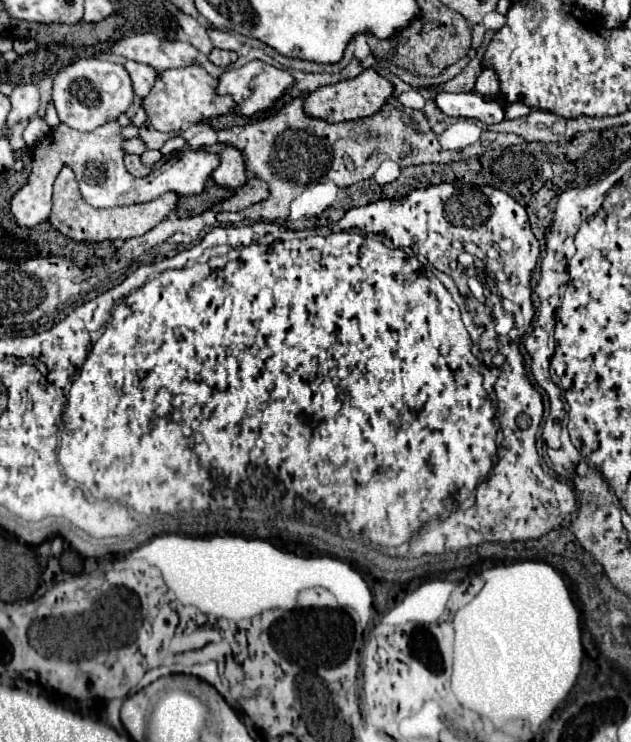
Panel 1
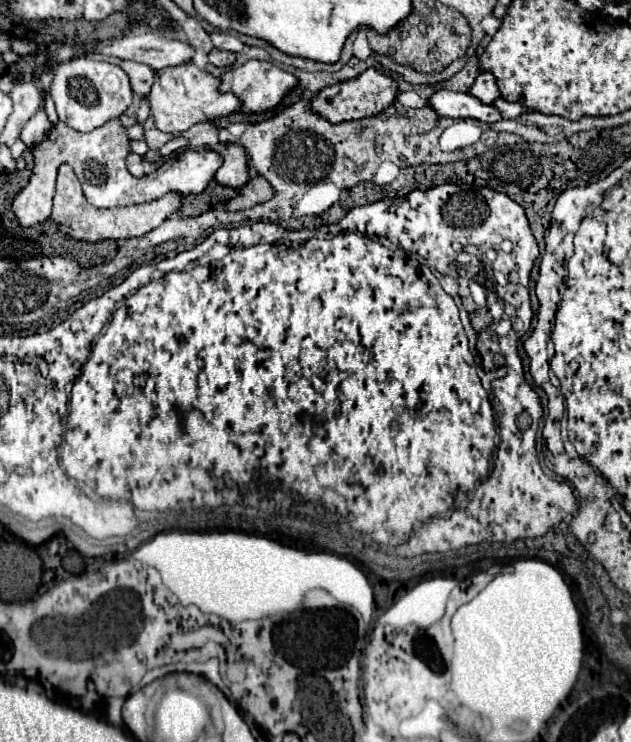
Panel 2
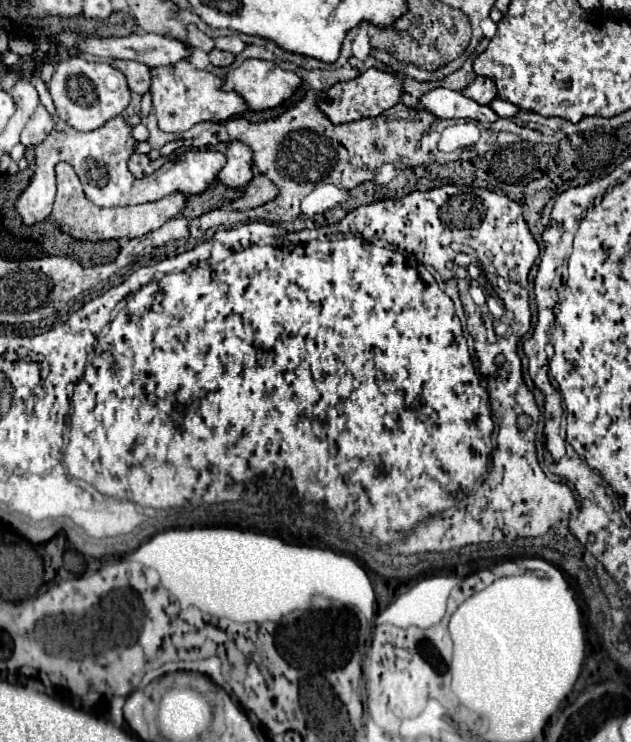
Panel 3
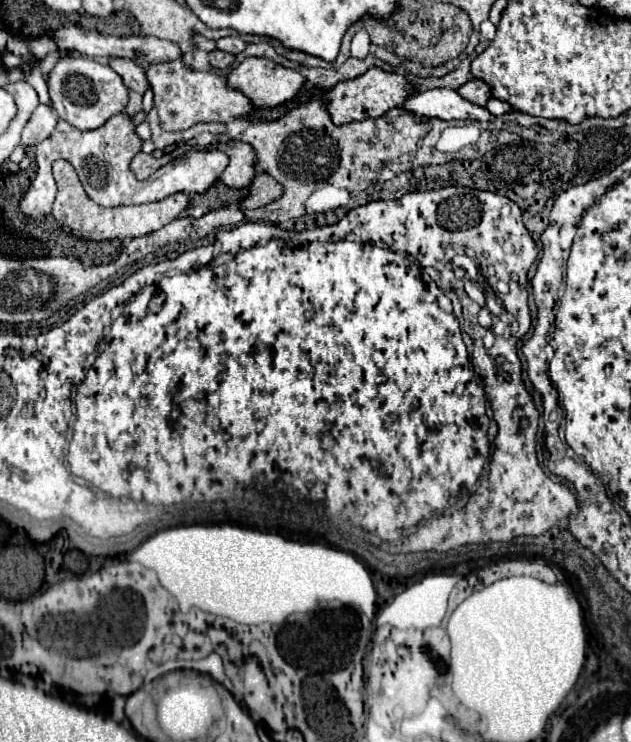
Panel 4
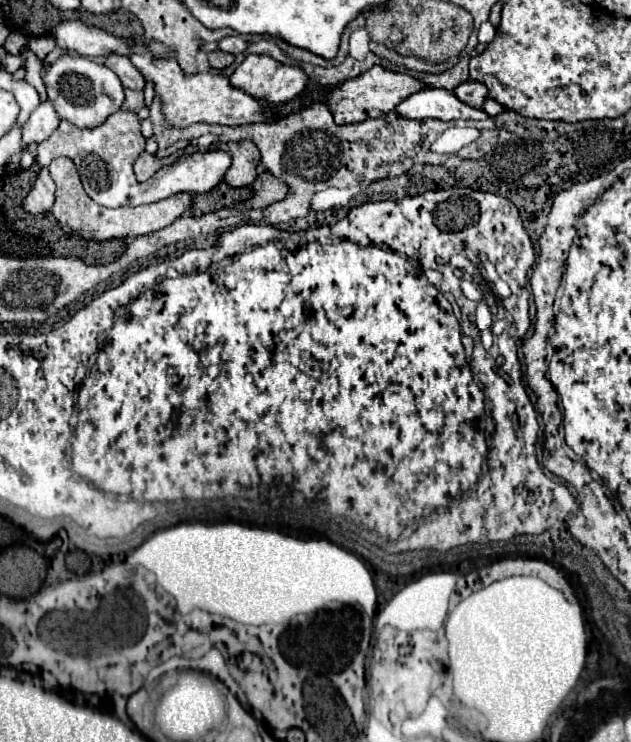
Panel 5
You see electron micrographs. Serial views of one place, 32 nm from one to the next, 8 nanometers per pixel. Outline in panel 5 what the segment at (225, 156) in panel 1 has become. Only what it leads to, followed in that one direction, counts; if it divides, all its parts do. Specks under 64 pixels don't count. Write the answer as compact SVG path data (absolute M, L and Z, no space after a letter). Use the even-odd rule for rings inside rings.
M242 140L220 144L220 150L226 150L232 156L232 164L224 174L224 182L232 188L252 186L252 182L256 180L256 166L260 162L258 148L252 142Z

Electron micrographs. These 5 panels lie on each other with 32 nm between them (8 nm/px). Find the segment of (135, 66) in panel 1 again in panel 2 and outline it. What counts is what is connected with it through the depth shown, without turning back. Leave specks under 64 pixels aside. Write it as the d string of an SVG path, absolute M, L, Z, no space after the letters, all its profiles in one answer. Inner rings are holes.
M124 60L120 66L122 66L124 72L130 76L134 94L138 94L138 96L148 96L152 84L154 84L154 74L156 74L156 72L154 72L152 68L148 68L146 64L130 62L130 60Z

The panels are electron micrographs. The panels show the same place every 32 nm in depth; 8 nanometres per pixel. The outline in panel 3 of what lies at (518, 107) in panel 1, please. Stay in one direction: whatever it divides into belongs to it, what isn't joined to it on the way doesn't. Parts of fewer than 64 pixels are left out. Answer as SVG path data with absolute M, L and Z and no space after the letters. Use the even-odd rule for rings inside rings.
M494 98L494 100L490 102L490 108L492 108L500 118L510 118L510 116L514 116L514 114L520 112L520 108L518 108L516 104L510 104L510 102L502 100L502 98Z

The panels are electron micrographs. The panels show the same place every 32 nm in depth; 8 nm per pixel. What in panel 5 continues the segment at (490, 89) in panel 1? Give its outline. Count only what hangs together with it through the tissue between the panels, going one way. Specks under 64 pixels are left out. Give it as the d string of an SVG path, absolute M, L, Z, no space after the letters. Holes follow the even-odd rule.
M464 82L464 84L460 84L456 90L454 90L454 94L462 100L462 102L466 102L466 104L470 104L470 106L474 106L474 108L482 108L482 104L484 104L484 100L488 98L488 88L484 86L484 84L480 84L480 82Z

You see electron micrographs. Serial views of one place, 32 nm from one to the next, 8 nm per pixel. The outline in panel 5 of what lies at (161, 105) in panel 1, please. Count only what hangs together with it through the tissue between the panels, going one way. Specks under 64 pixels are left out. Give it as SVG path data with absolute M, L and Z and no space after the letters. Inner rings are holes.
M136 46L130 52L132 64L154 84L154 92L162 104L162 116L168 128L188 128L196 122L214 122L214 124L252 124L266 120L266 100L256 100L246 92L230 86L226 76L210 74L210 72L196 72L186 74L180 70L178 62L152 58L144 46Z

